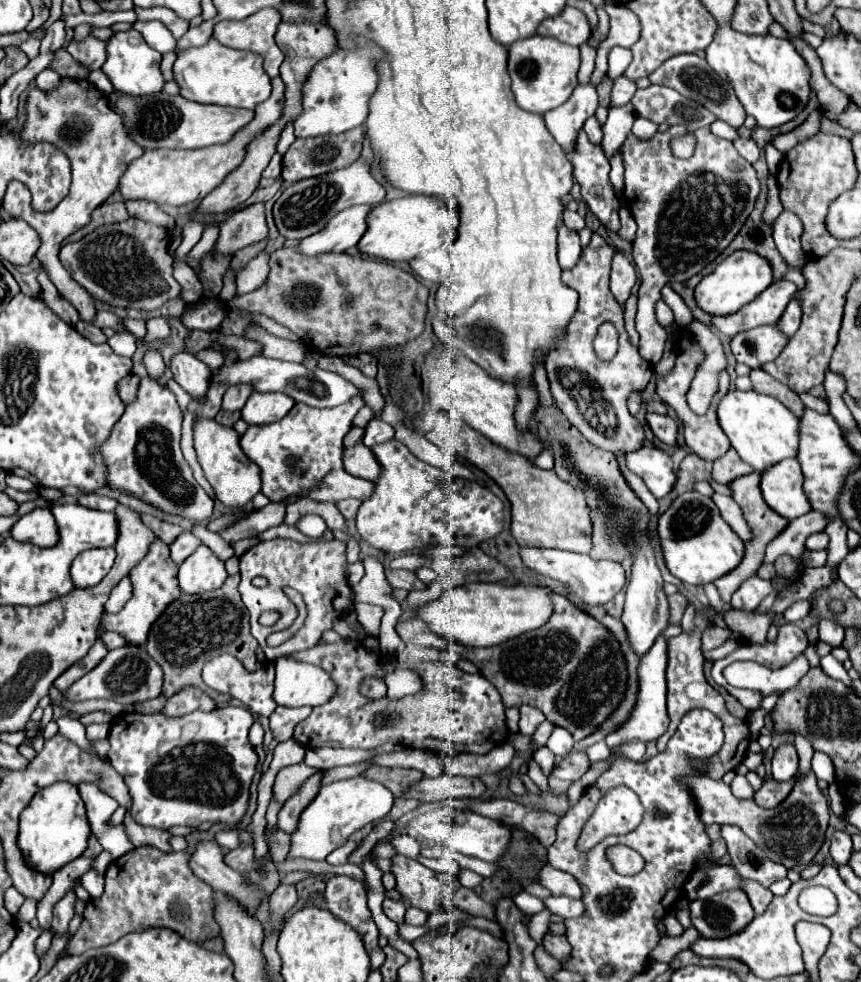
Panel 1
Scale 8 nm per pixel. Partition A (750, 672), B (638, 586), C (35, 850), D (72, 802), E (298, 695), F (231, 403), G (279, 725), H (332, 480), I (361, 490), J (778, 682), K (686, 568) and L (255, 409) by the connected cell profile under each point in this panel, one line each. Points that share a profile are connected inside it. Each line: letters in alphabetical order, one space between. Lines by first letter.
A J
B
C D
E
F
G
H I
K
L

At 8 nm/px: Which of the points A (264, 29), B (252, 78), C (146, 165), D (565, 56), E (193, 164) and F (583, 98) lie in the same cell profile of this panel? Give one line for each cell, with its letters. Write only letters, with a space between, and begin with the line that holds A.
A
B
C E
D
F

